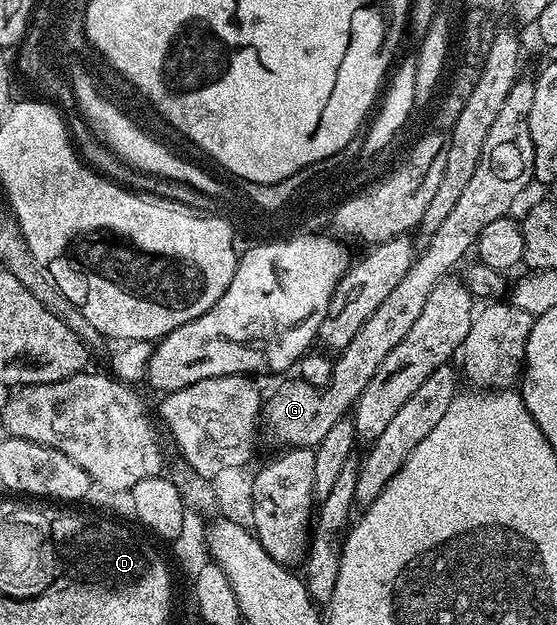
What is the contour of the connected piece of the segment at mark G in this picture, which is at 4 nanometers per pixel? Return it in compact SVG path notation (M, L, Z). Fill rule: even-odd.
M521 76L517 78L514 88L510 88L510 96L506 96L506 104L502 104L502 112L498 112L494 125L486 135L486 144L482 144L482 160L478 160L478 168L474 168L474 176L466 184L466 189L463 190L458 204L454 204L450 216L446 216L446 220L442 220L442 228L438 228L438 232L431 235L427 241L429 242L428 247L419 251L411 268L406 272L406 276L402 276L400 283L394 287L394 292L390 292L390 296L386 296L386 300L382 300L378 312L374 312L374 316L370 316L370 320L366 320L366 324L362 324L362 332L358 332L358 336L354 336L354 340L350 340L350 344L346 344L346 348L339 351L337 358L333 361L330 382L325 387L312 386L303 380L284 382L269 398L267 395L262 406L262 430L268 433L269 440L276 445L276 448L309 449L321 442L322 437L330 432L330 428L347 415L346 410L349 411L355 405L361 392L365 390L366 384L370 382L374 372L381 366L382 360L386 360L386 356L390 356L390 352L394 352L394 344L398 344L406 336L406 332L410 332L410 328L414 328L414 320L418 320L418 315L426 304L426 296L430 296L430 292L434 292L434 288L440 281L449 272L455 271L452 269L467 254L470 254L477 240L480 239L482 228L486 228L486 224L490 224L493 220L505 217L511 211L508 209L515 204L516 197L527 188L528 181L531 183L534 178L532 173L534 140L530 140L530 120L528 119L530 104L534 104L534 81L531 77Z

